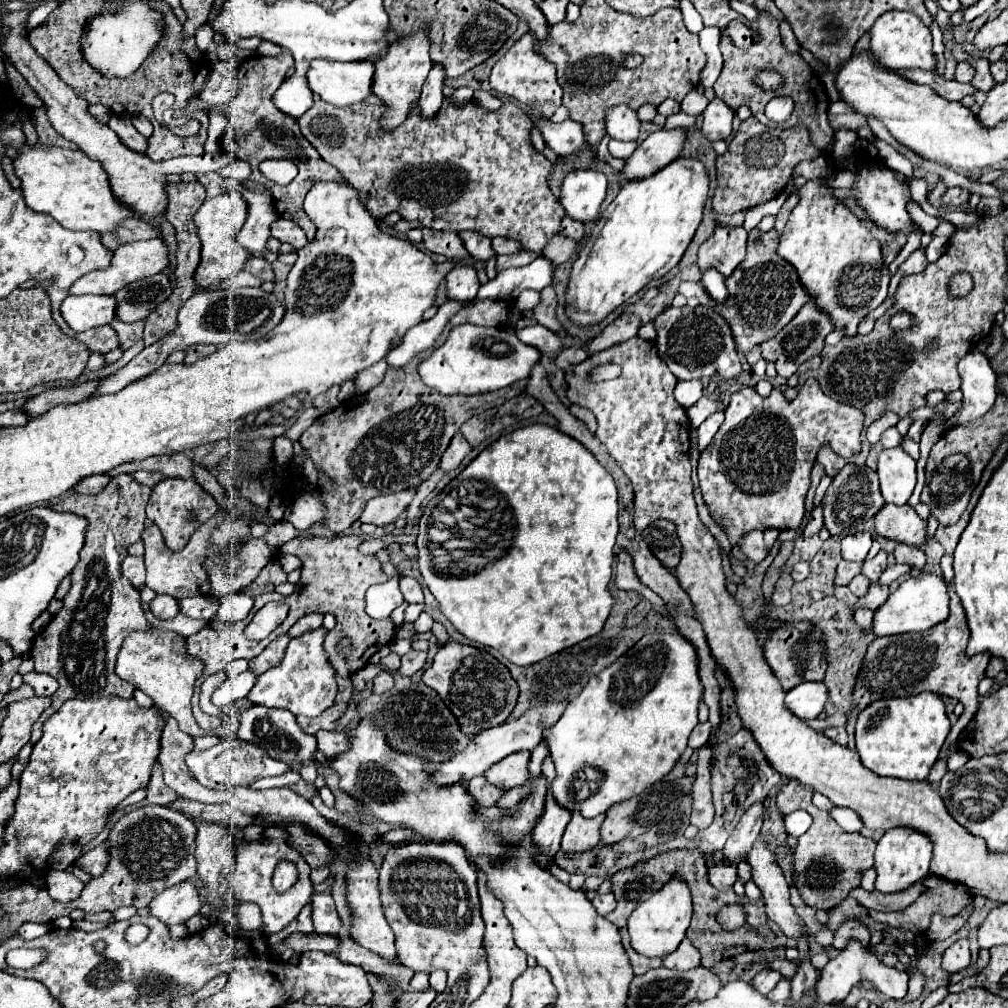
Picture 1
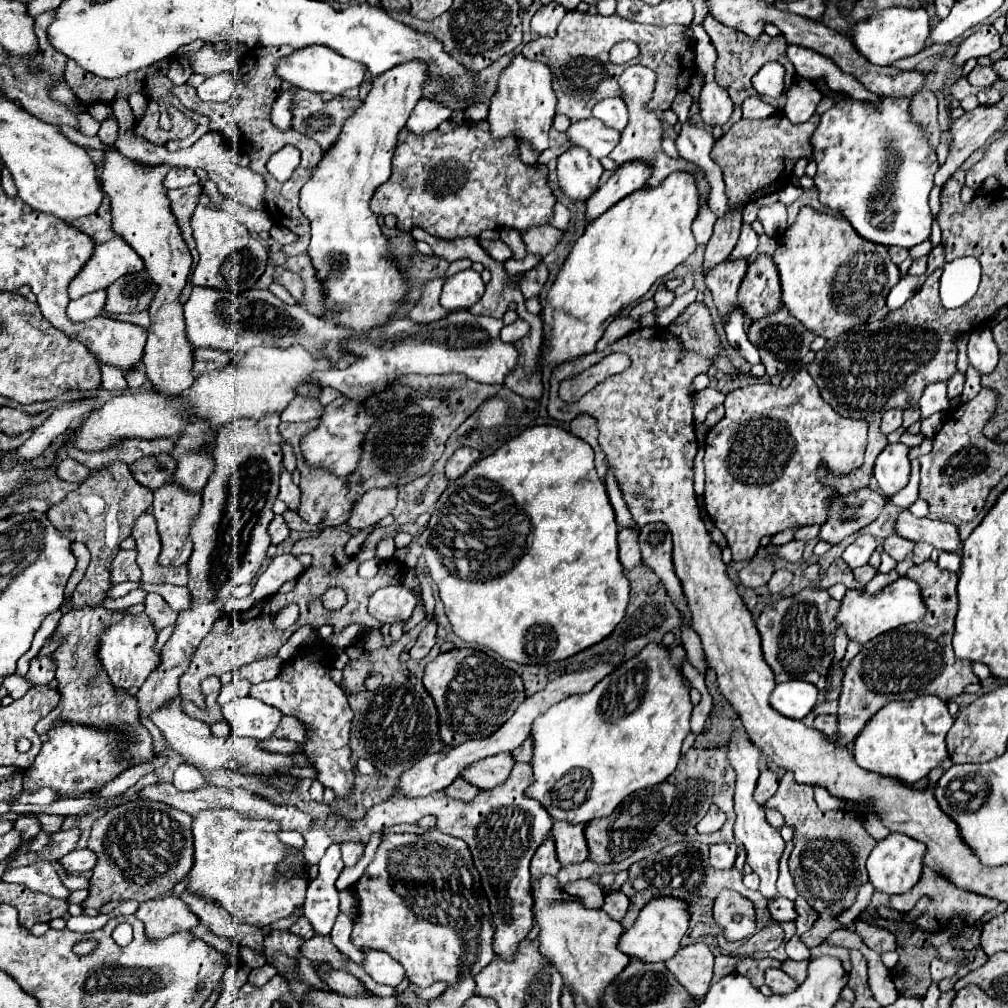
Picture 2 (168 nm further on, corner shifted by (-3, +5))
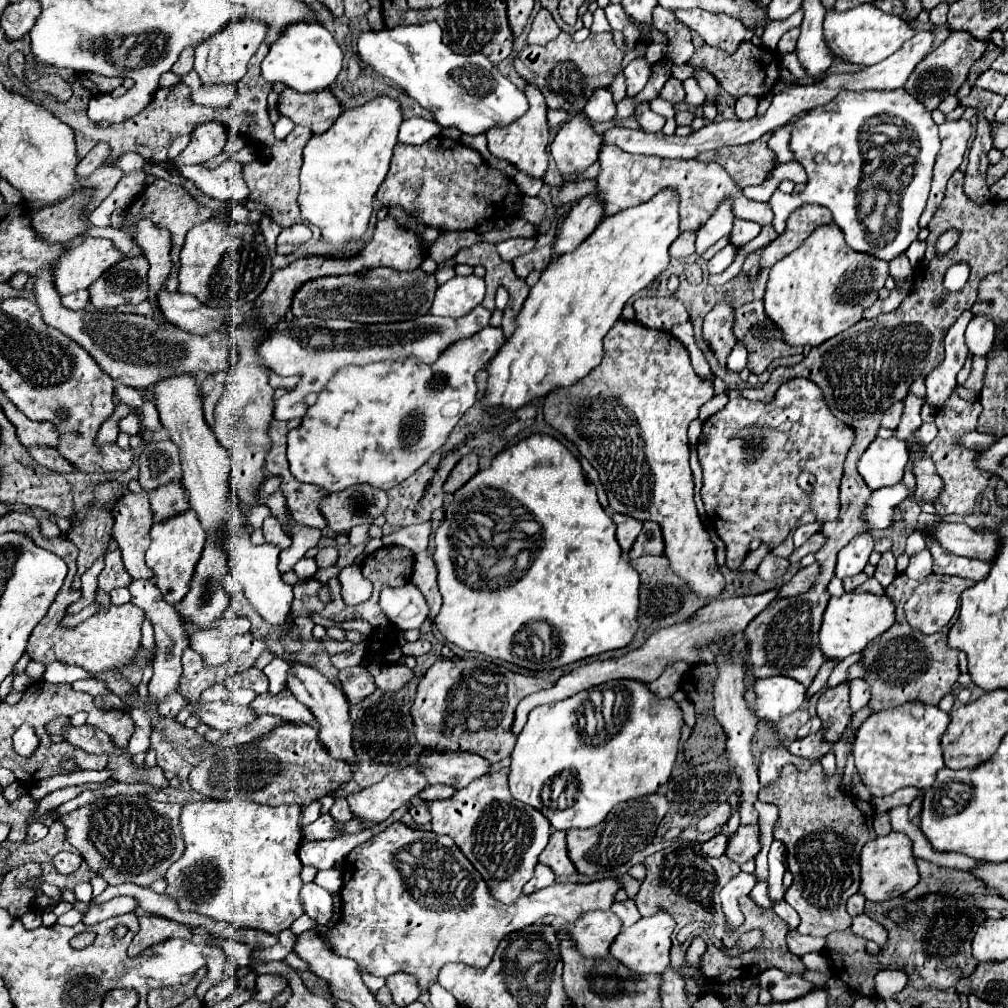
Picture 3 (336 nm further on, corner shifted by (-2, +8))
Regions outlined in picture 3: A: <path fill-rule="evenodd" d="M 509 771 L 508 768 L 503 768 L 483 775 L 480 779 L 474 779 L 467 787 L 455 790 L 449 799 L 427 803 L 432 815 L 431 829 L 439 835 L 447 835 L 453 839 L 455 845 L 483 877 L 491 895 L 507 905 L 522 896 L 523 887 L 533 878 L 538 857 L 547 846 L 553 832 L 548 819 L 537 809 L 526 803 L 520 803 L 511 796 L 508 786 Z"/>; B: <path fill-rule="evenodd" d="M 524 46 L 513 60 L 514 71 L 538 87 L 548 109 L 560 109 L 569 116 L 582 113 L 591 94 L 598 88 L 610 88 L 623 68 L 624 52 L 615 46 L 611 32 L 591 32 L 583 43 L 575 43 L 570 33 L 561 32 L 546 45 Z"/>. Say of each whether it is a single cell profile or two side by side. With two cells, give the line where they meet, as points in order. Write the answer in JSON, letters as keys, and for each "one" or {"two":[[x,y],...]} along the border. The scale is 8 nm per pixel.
{"A":"one","B":"one"}

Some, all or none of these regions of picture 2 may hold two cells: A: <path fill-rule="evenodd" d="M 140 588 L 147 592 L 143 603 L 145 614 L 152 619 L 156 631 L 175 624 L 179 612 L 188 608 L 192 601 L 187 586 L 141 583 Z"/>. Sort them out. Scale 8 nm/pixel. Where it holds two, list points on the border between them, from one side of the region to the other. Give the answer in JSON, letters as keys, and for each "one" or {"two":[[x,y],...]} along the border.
{"A":{"two":[[147,593],[150,591],[157,592],[178,612]]}}

